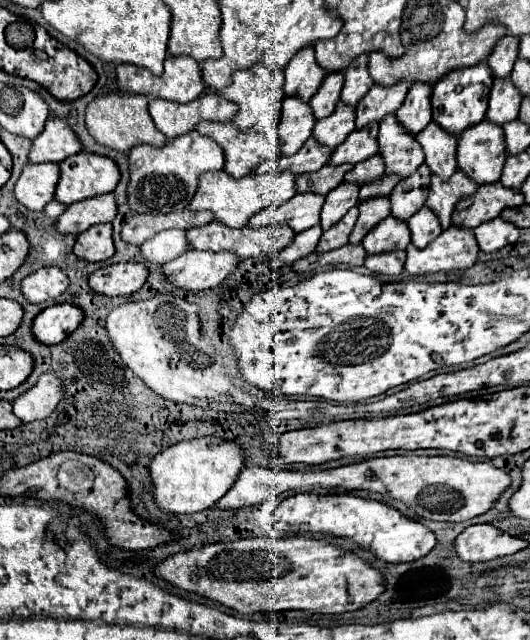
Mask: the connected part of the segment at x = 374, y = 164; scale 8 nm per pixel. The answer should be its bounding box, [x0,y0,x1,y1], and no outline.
[344,155,384,183]

